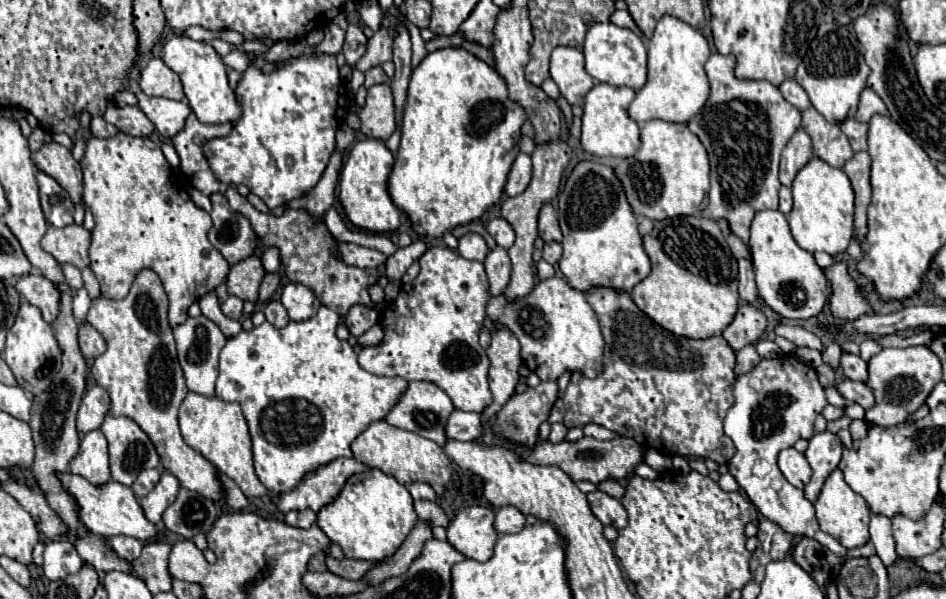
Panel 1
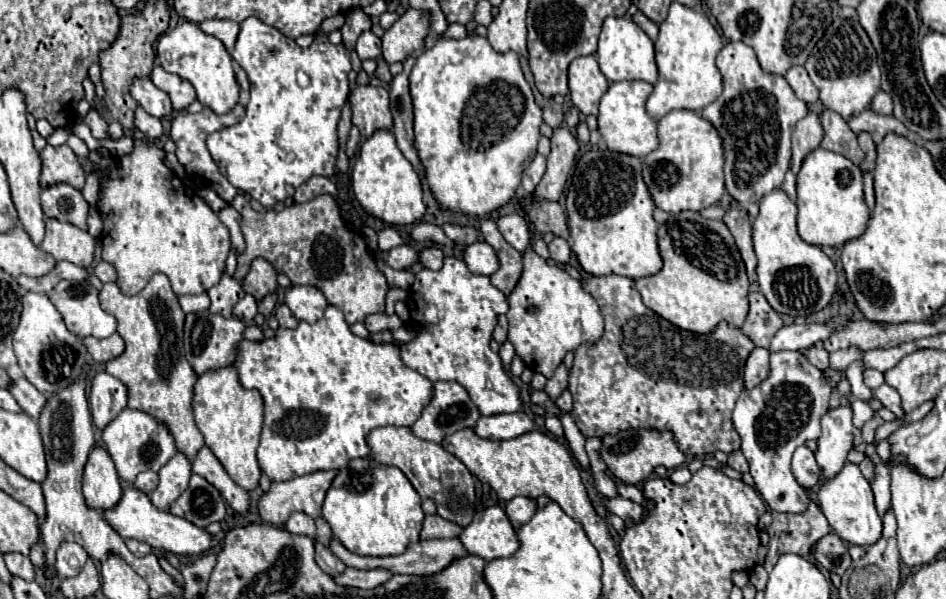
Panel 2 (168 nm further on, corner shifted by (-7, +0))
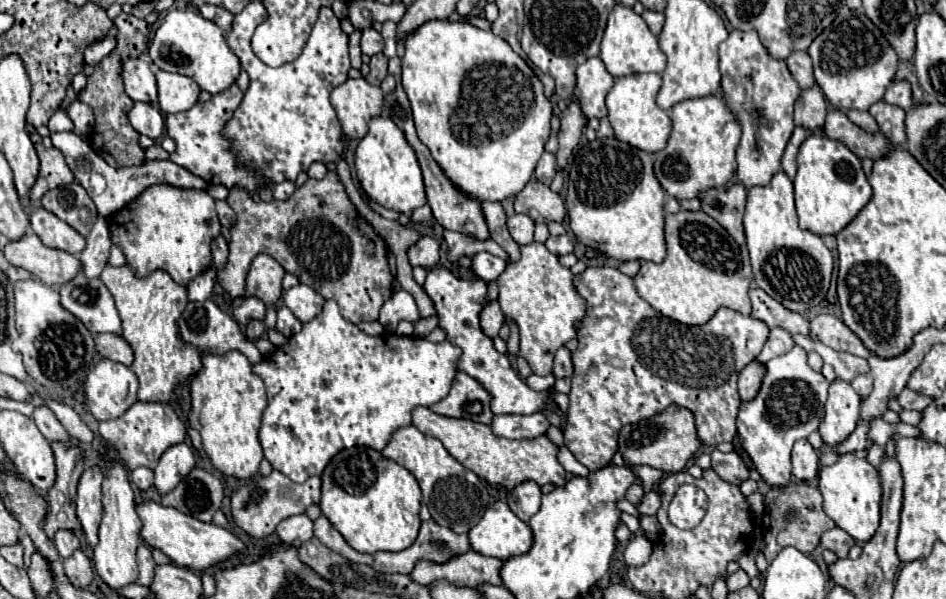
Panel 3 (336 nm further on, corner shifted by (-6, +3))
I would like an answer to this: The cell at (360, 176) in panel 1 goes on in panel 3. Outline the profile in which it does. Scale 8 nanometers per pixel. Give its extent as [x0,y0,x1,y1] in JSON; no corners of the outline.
[355,117,427,213]

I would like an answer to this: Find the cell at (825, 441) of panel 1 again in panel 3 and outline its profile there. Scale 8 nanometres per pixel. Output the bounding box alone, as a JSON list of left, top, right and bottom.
[819,379,861,447]

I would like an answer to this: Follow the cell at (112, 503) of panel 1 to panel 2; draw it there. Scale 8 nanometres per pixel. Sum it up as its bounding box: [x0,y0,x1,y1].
[102,488,216,556]

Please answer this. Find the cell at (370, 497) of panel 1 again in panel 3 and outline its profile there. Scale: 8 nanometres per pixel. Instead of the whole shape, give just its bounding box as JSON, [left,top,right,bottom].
[319,447,421,553]

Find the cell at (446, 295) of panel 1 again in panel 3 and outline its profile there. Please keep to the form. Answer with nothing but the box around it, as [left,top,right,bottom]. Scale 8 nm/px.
[423,267,557,415]

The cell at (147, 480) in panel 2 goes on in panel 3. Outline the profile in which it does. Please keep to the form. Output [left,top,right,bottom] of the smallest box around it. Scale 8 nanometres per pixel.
[131,467,153,491]

